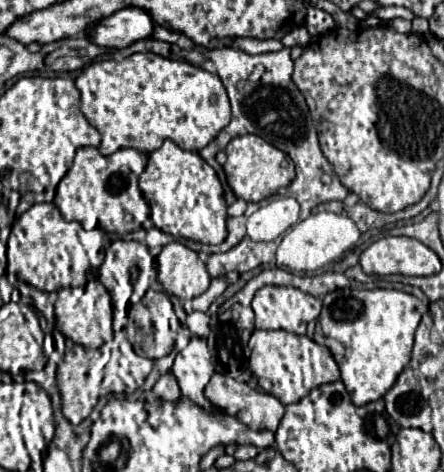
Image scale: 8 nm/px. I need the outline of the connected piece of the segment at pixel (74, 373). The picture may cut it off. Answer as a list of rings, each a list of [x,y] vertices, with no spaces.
[[[77,345],[59,363],[59,367],[57,367],[57,389],[61,395],[63,415],[71,425],[79,425],[85,417],[89,417],[89,413],[97,405],[99,387],[101,387],[101,379],[103,379],[103,367],[107,365],[107,361],[109,361],[107,351],[101,351],[101,349],[99,351],[87,351],[87,349],[81,349]]]

